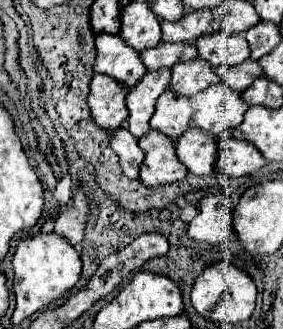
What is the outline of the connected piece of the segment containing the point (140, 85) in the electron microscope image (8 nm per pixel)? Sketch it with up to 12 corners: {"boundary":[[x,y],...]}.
{"boundary":[[171,70],[145,72],[127,94],[127,128],[149,132],[155,102],[171,82]]}

